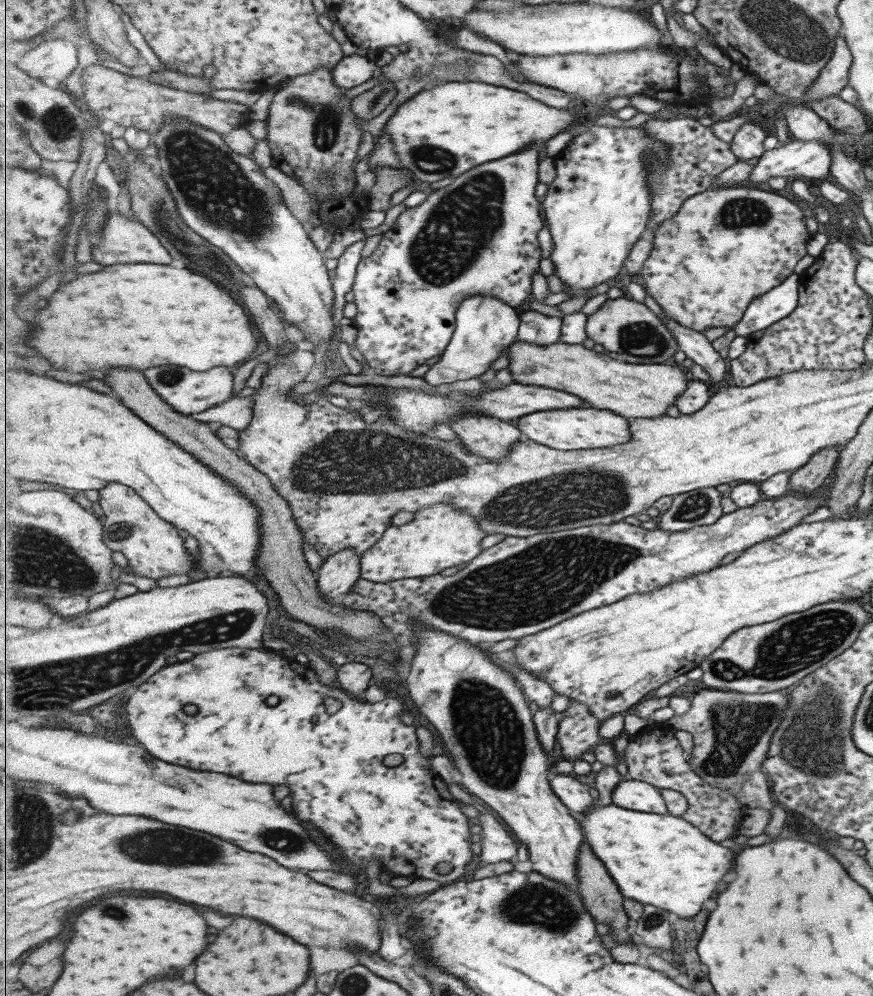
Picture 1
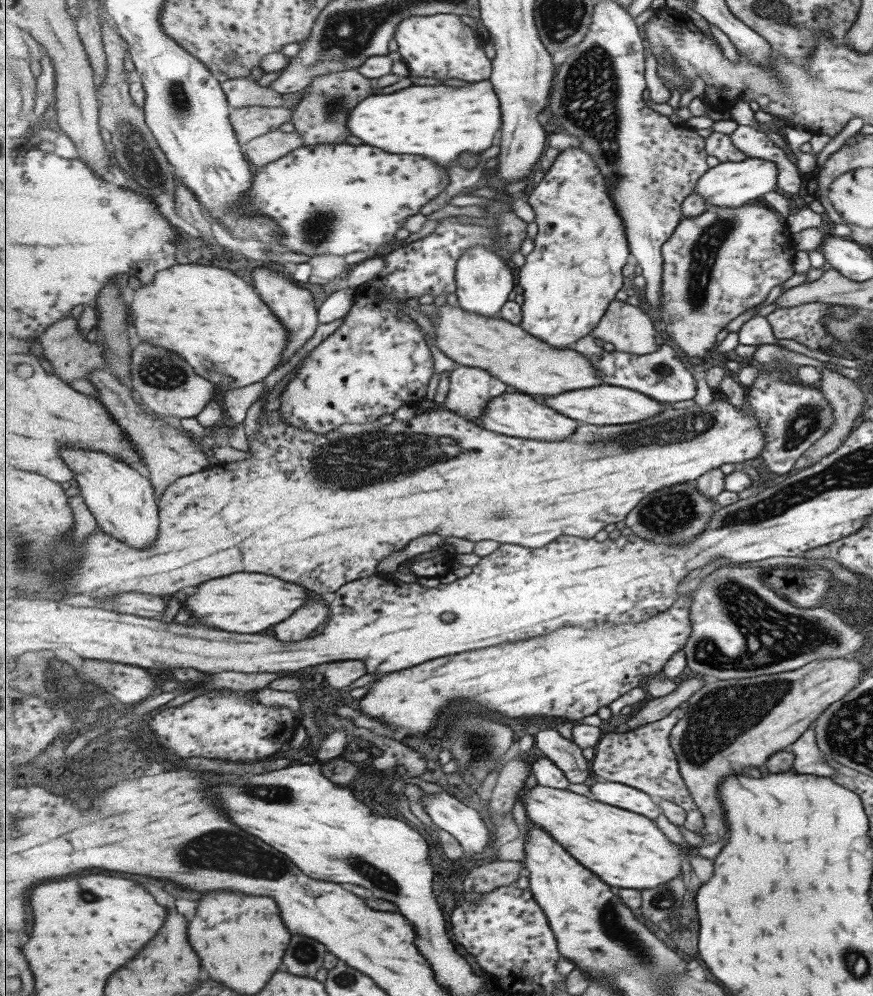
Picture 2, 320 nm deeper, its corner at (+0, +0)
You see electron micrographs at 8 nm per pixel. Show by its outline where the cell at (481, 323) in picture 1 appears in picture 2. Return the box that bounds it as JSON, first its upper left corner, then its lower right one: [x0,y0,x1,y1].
[456,245,517,317]

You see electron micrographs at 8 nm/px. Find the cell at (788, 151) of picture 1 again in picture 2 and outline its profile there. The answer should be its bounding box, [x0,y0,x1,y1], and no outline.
[695,158,778,208]

